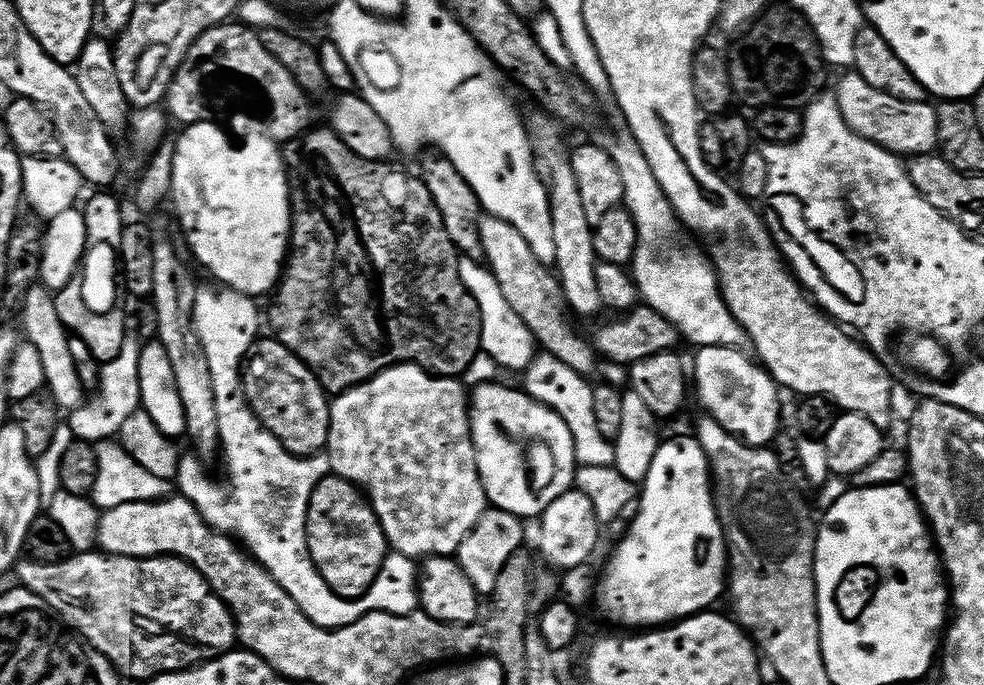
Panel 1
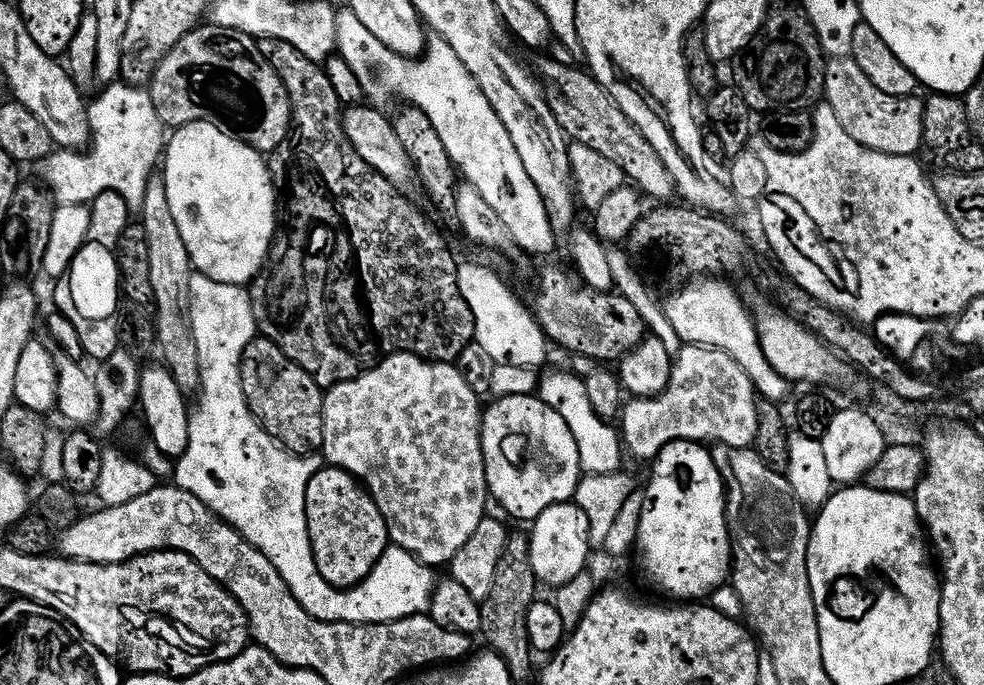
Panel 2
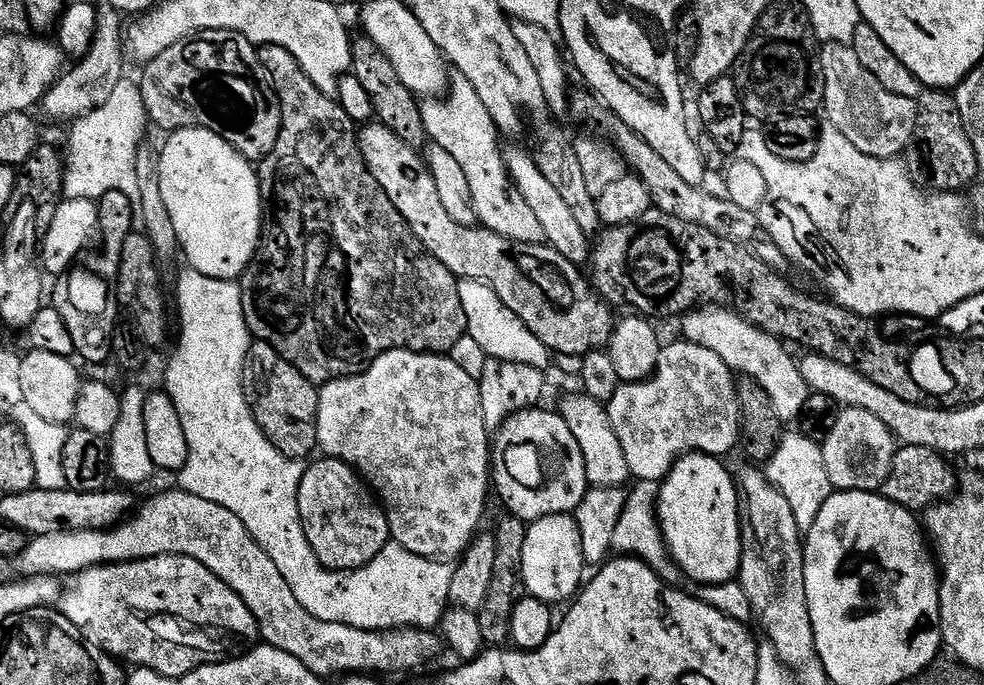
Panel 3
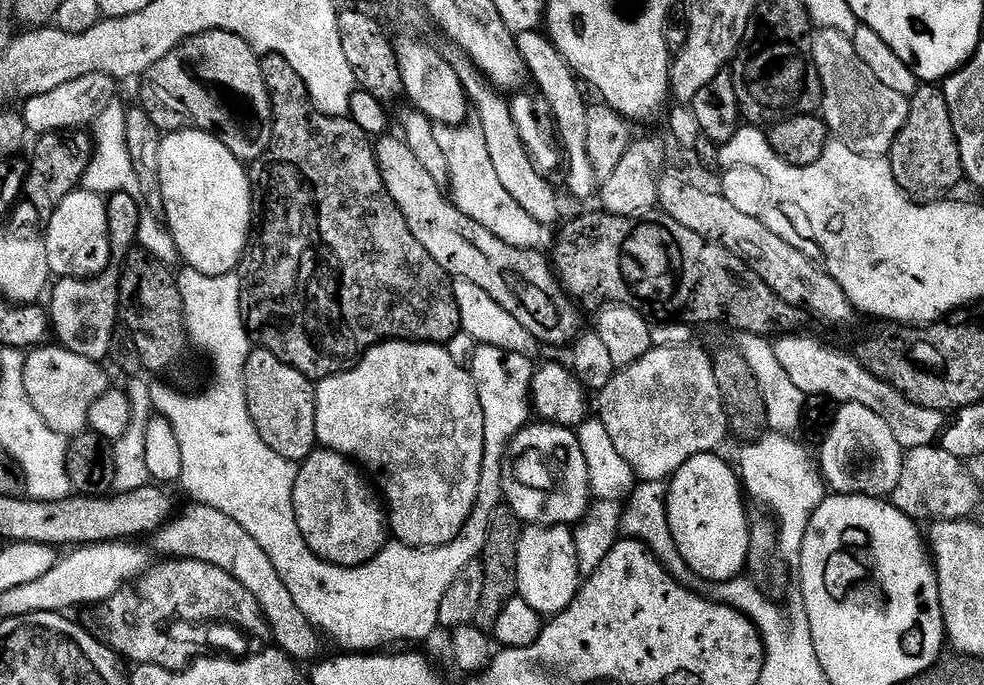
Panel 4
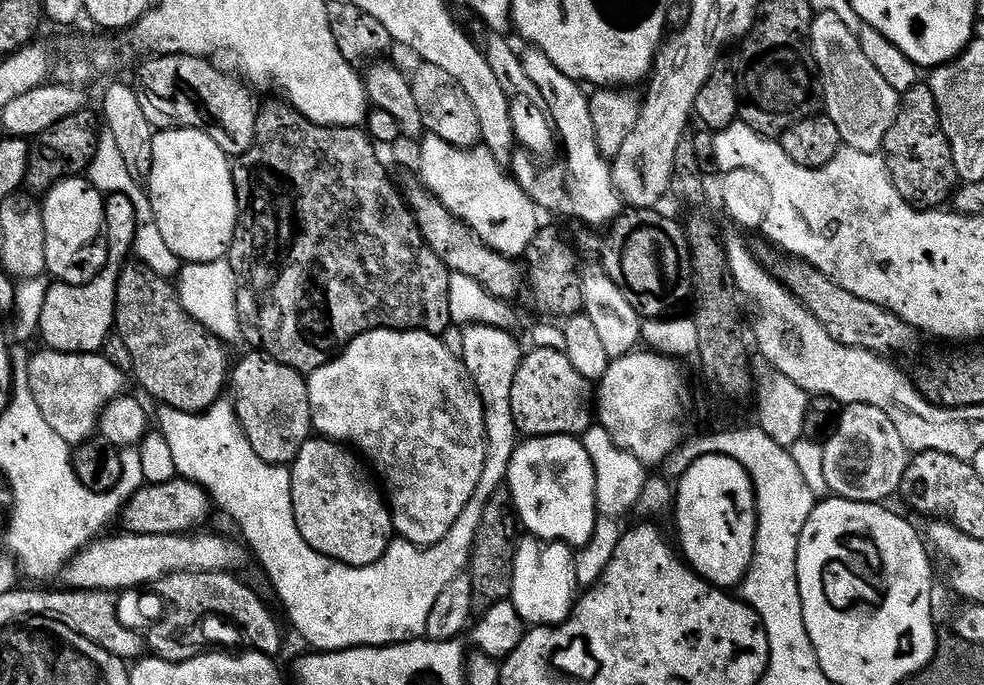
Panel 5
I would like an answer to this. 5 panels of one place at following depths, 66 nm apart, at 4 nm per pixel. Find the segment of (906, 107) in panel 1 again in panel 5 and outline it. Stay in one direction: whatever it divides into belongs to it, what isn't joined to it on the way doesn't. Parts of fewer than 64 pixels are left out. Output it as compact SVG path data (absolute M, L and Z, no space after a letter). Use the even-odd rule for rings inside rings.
M813 15L808 43L812 46L812 60L820 81L823 111L838 126L841 141L854 150L880 152L884 135L900 110L901 93L889 86L866 59L866 54L862 54L855 31L832 15Z

